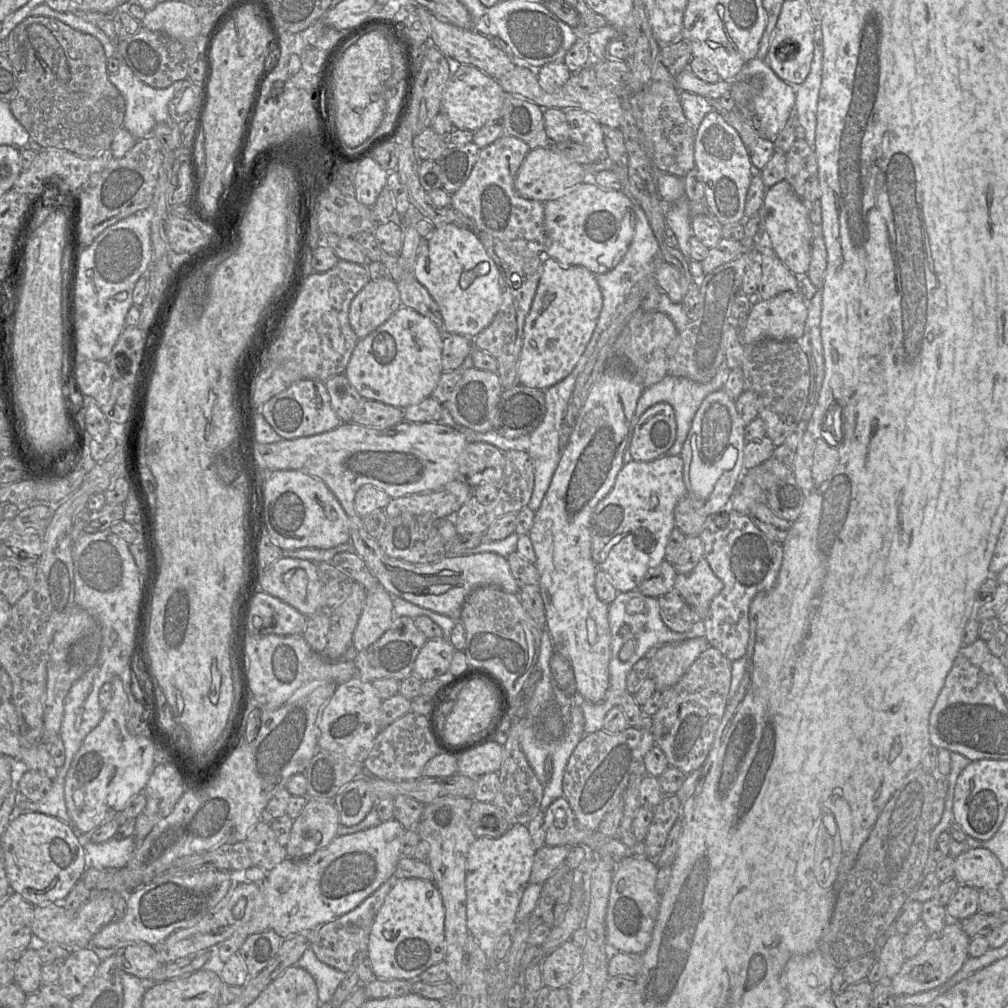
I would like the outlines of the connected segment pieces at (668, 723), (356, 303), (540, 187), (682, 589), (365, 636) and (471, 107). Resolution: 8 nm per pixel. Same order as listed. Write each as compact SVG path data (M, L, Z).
M708 647L675 685L662 691L662 705L652 716L651 733L654 738L654 746L658 746L664 752L669 766L678 768L686 775L702 768L725 713L731 678L732 662L718 649Z
M390 277L371 280L350 304L349 323L359 339L367 337L401 307L396 282Z
M545 146L528 152L518 170L514 186L523 198L545 203L560 197L587 179L588 172L583 165Z
M703 558L691 572L677 575L674 589L704 619L711 601L722 591L723 582Z
M383 586L367 591L364 607L352 637L352 645L360 652L387 631L396 615L392 596Z
M470 65L455 66L443 93L441 112L446 114L456 129L475 132L480 128L500 122L506 92L492 77Z

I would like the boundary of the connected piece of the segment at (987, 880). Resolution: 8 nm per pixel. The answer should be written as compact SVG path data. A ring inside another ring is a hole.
M969 848L955 858L954 878L960 885L998 889L1005 873L1001 861L986 848Z

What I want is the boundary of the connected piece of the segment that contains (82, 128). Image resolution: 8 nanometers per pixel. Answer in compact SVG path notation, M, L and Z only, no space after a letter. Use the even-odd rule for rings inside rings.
M29 16L15 28L8 36L7 57L14 68L17 77L17 91L14 98L9 101L11 112L21 123L30 136L31 141L35 141L43 148L53 147L68 150L84 159L91 159L105 150L110 149L112 141L123 127L124 116L126 113L125 99L119 90L110 82L107 70L107 58L105 51L99 40L89 34L75 30L62 21L47 16Z

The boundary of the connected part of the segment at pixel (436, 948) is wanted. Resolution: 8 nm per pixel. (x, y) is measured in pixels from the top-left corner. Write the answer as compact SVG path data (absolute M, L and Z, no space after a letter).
M419 878L393 880L393 886L372 925L367 956L372 962L375 978L408 981L418 979L426 969L445 960L445 907L433 881Z

